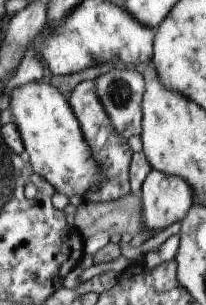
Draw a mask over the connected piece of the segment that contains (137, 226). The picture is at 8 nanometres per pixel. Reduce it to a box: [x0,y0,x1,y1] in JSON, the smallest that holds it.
[74,192,144,240]

